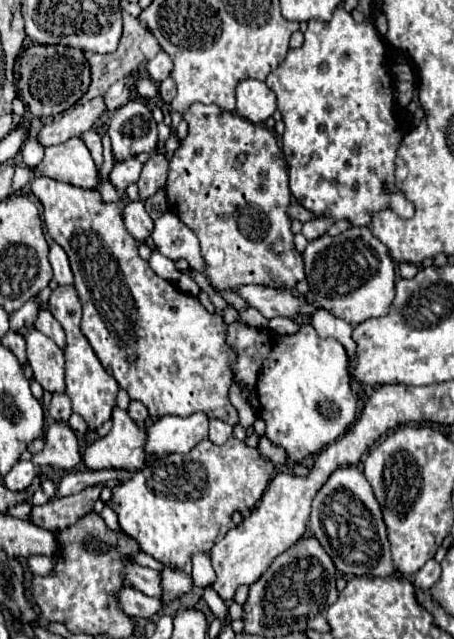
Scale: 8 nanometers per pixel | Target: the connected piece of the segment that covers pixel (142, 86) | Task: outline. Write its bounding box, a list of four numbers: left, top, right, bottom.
[137,79,159,97]

